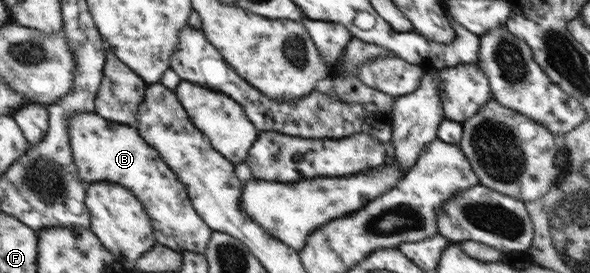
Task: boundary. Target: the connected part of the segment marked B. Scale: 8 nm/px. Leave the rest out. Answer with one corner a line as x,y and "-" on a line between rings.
96,112
73,114
69,128
76,162
80,165
80,177
87,187
105,181
122,184
144,201
158,231
159,242
179,252
207,252
215,230
197,211
179,174
145,139
139,128
110,121

